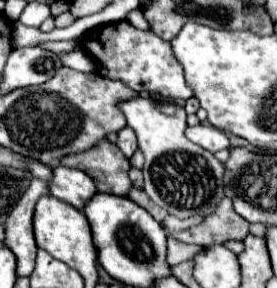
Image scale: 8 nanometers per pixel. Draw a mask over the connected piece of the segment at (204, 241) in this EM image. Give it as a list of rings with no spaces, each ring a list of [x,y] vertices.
[[[225,197],[219,205],[217,205],[217,209],[215,209],[215,213],[213,215],[209,215],[201,225],[195,225],[195,227],[189,227],[189,229],[185,229],[185,231],[177,231],[177,233],[169,233],[169,231],[165,231],[167,235],[173,235],[175,239],[179,239],[179,241],[183,241],[183,243],[193,243],[193,245],[215,245],[215,243],[225,243],[225,241],[231,241],[231,239],[235,239],[235,241],[243,241],[245,237],[247,237],[247,231],[249,229],[249,223],[247,221],[243,221],[235,211],[233,211],[233,205],[231,205],[231,201]]]

